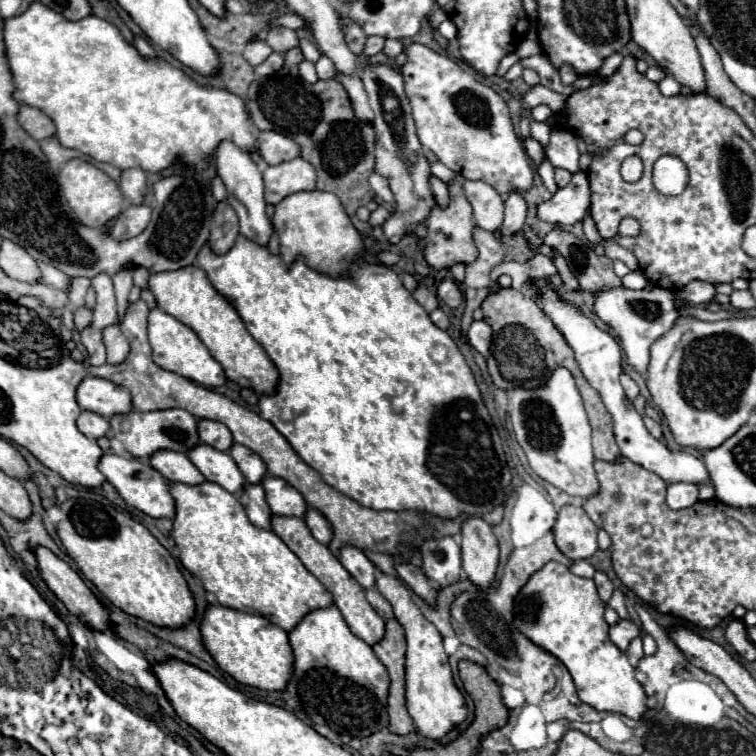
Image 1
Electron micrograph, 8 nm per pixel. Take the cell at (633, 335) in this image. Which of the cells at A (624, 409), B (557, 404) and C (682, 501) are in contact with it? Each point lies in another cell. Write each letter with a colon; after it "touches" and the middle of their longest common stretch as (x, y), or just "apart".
A: touches (619, 345)
B: apart
C: apart

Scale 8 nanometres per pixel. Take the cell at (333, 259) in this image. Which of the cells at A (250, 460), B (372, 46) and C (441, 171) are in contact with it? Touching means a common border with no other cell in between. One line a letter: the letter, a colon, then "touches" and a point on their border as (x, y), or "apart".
A: apart
B: apart
C: apart

